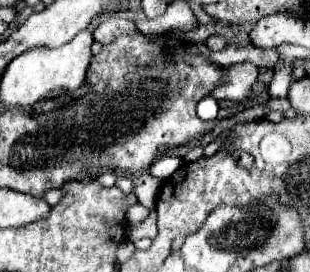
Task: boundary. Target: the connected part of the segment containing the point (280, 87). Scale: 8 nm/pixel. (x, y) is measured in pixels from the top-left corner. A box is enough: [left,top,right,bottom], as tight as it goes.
[269,63,293,99]

